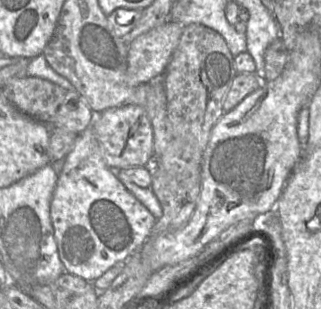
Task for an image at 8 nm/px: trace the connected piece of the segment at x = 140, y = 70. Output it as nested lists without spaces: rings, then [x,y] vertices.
[[[167,20],[129,44],[127,84],[136,86],[161,76],[178,46],[184,25]]]

